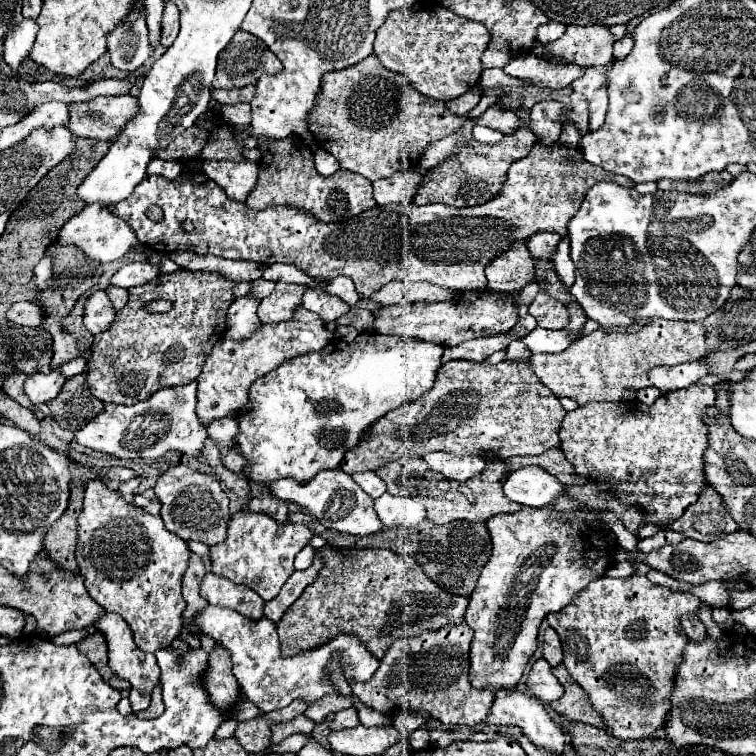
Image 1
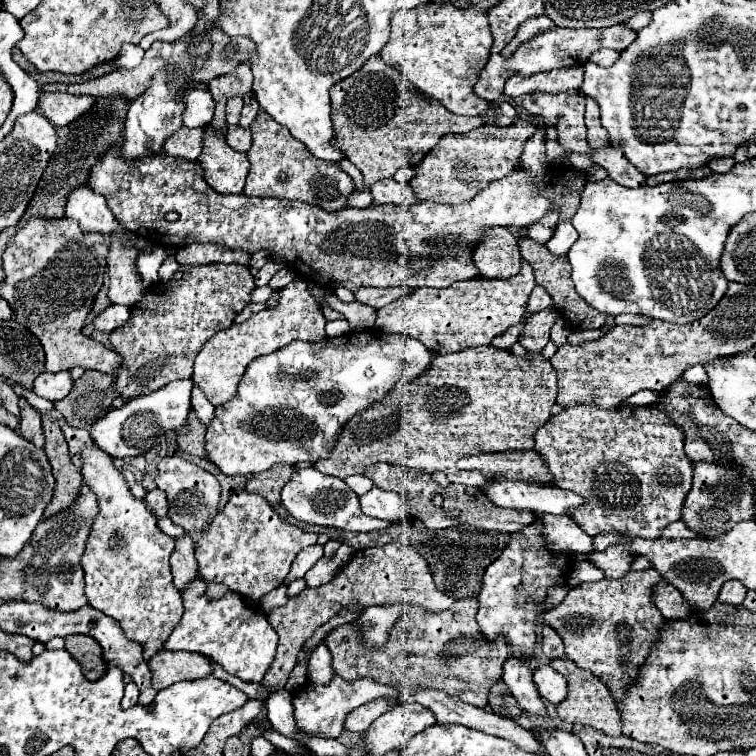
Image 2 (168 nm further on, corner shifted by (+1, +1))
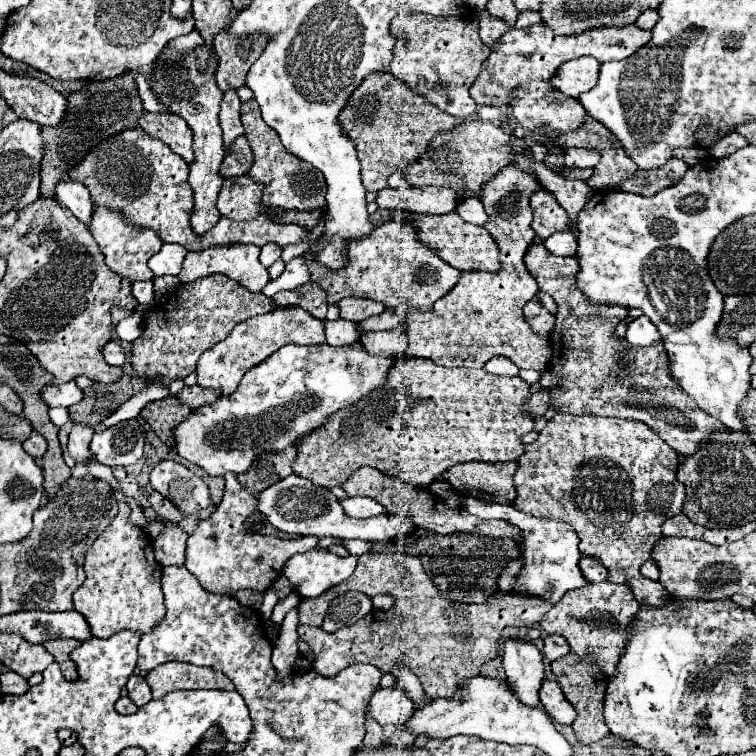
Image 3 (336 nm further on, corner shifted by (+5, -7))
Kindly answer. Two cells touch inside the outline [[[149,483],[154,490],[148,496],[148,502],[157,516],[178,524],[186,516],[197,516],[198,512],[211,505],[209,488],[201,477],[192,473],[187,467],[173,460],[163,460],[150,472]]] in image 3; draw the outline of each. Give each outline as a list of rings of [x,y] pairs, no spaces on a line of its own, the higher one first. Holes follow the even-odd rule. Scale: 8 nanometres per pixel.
[[[163,460],[158,465],[155,465],[150,474],[150,487],[173,502],[183,512],[183,516],[197,516],[198,512],[211,505],[211,494],[207,484],[202,481],[201,477],[192,473],[181,463],[173,460]]]
[[[152,491],[151,495],[148,496],[148,502],[151,504],[150,507],[155,510],[157,516],[174,524],[178,524],[185,517],[183,512],[161,493]]]

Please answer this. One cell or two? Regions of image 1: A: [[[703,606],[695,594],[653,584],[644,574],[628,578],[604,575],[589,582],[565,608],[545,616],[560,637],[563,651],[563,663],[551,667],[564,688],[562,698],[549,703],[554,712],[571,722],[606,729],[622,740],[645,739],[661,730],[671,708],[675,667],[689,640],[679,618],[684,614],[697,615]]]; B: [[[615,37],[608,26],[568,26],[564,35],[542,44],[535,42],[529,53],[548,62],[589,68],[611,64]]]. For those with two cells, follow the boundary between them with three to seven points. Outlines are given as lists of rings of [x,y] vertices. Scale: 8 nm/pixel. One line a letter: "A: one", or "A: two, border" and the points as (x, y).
A: two, border (563, 663), (569, 675), (587, 694), (591, 705), (603, 719), (606, 725), (605, 728)
B: one

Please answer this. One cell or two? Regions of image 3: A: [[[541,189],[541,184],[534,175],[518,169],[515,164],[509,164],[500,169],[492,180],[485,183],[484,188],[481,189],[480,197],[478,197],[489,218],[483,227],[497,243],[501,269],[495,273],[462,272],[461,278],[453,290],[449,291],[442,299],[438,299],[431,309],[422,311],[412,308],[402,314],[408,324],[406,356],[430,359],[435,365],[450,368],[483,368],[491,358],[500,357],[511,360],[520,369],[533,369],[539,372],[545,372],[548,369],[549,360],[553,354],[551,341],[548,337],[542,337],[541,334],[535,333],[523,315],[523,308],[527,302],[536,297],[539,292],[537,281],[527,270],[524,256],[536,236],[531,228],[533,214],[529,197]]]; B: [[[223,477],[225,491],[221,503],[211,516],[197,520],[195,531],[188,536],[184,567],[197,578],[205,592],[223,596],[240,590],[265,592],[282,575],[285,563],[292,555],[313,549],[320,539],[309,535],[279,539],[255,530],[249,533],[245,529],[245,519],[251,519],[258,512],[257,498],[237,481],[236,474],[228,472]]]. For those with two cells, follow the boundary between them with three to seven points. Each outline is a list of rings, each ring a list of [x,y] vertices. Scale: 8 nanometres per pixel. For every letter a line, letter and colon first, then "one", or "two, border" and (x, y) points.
A: one
B: one

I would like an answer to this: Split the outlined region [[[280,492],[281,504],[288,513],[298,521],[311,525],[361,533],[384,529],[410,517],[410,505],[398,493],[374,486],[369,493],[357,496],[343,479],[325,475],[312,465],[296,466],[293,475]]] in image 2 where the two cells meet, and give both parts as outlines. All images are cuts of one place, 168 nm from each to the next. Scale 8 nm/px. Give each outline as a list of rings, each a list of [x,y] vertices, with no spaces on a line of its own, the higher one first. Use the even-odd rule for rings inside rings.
[[[312,465],[296,466],[293,475],[280,492],[281,504],[288,513],[307,524],[358,533],[380,530],[390,525],[388,521],[365,515],[360,506],[360,496],[343,479],[325,475]]]
[[[373,487],[369,493],[360,496],[362,512],[369,517],[388,521],[390,524],[409,519],[410,505],[394,491]]]

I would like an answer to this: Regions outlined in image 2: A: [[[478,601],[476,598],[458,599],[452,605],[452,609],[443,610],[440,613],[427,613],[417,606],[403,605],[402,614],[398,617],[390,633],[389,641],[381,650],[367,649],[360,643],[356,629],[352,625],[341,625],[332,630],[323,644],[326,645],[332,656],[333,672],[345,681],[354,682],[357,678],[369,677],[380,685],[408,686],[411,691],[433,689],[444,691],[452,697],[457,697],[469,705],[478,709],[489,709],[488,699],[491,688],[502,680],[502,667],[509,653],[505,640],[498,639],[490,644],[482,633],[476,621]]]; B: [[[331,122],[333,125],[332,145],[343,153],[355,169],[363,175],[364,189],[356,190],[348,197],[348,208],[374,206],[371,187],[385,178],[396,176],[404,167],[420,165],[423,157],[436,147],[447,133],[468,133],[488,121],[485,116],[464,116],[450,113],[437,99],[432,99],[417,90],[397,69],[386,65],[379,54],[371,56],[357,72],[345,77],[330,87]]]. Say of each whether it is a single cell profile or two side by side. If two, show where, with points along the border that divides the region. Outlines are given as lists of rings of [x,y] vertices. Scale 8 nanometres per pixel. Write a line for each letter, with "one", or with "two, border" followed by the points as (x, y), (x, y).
A: one
B: one

